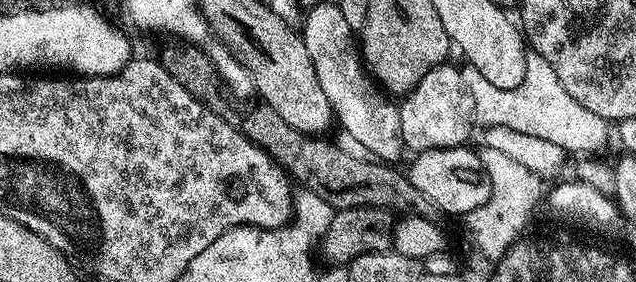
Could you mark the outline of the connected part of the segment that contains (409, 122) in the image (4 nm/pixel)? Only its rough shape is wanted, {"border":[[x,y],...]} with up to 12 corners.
{"border":[[445,62],[399,101],[413,153],[467,145],[476,98]]}

